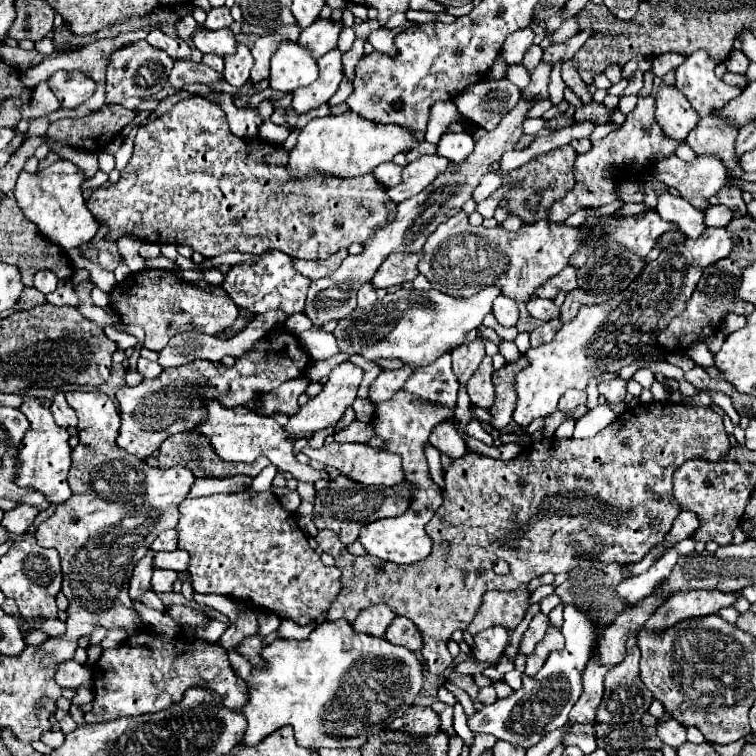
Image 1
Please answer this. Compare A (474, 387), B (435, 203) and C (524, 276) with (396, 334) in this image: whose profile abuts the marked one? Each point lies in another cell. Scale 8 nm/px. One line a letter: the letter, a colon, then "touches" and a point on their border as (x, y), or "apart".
A: apart
B: touches (347, 315)
C: touches (469, 295)

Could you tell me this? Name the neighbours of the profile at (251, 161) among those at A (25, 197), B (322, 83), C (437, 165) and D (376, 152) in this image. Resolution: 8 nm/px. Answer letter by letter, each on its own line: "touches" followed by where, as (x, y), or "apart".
A: touches (93, 214)
B: apart
C: touches (388, 197)
D: touches (320, 173)

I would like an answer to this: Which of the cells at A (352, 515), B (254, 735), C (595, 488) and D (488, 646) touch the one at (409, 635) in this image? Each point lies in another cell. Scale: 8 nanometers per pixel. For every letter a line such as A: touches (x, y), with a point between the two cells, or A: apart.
A: apart
B: touches (400, 645)
C: touches (415, 626)
D: apart

